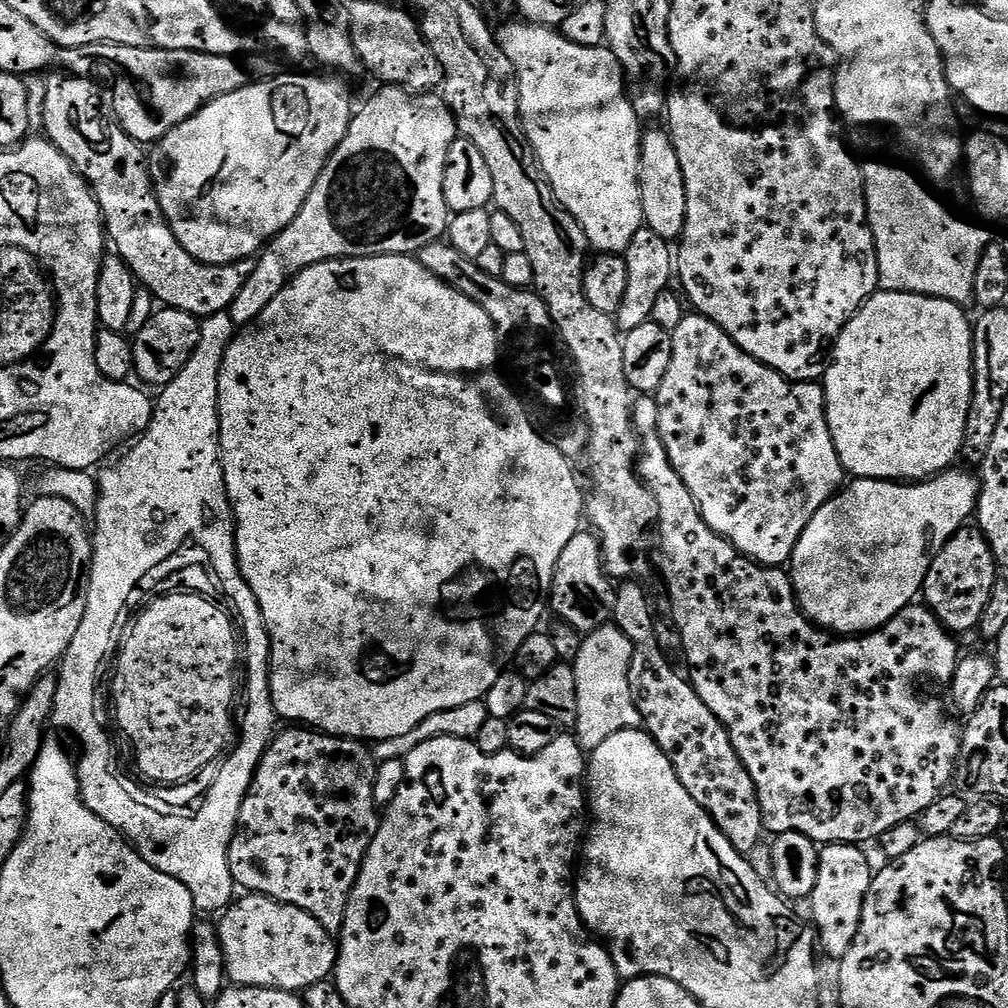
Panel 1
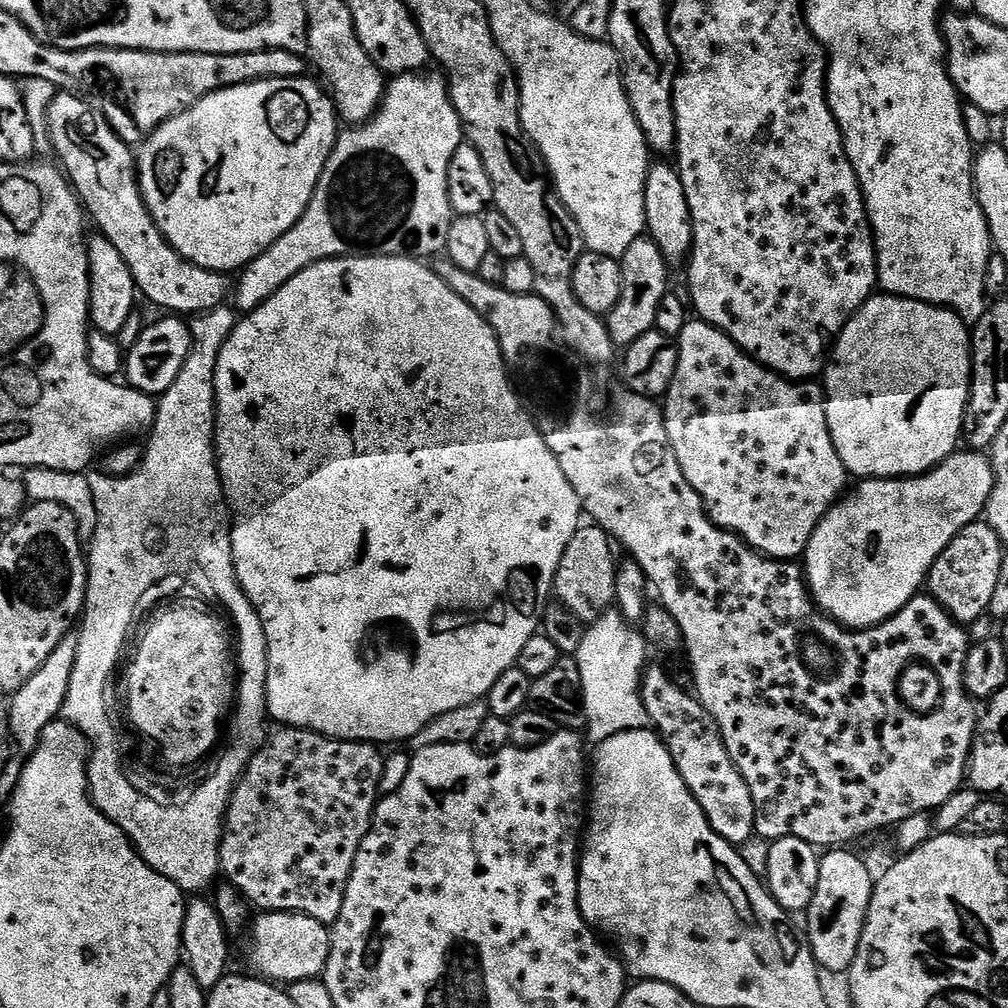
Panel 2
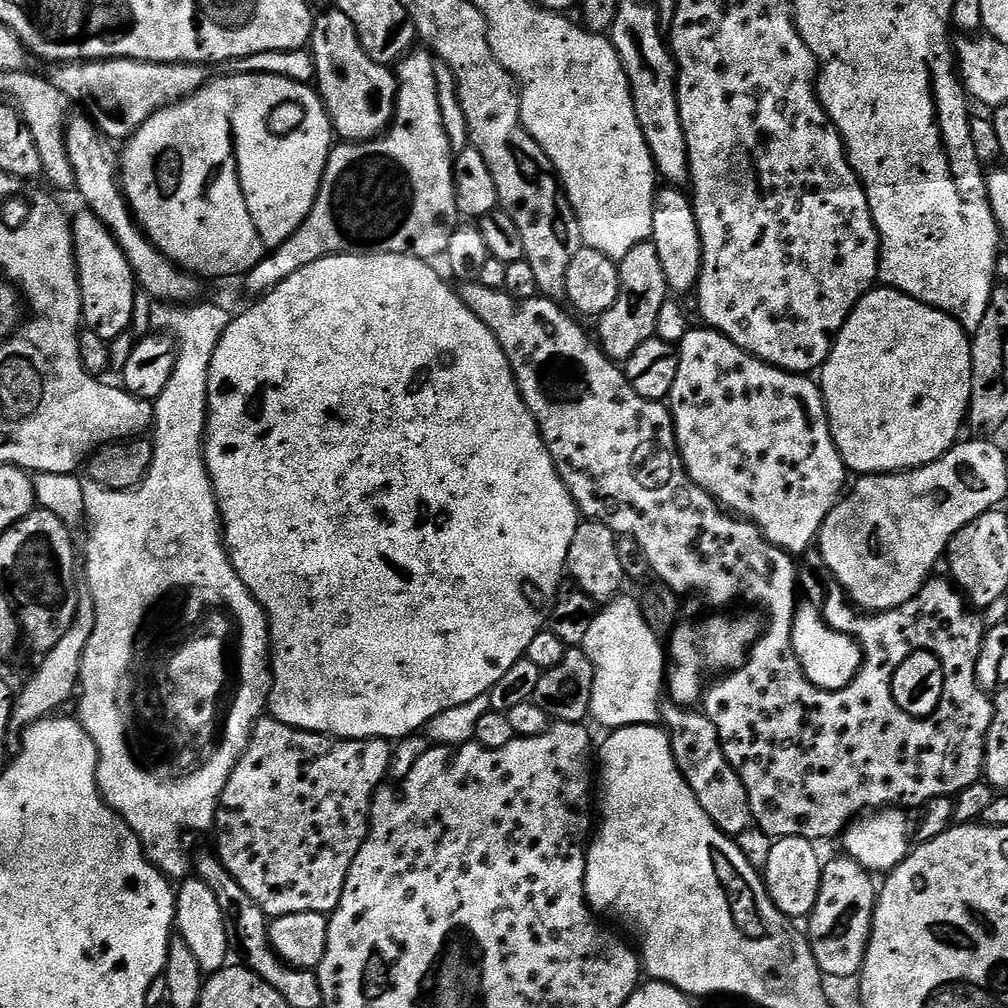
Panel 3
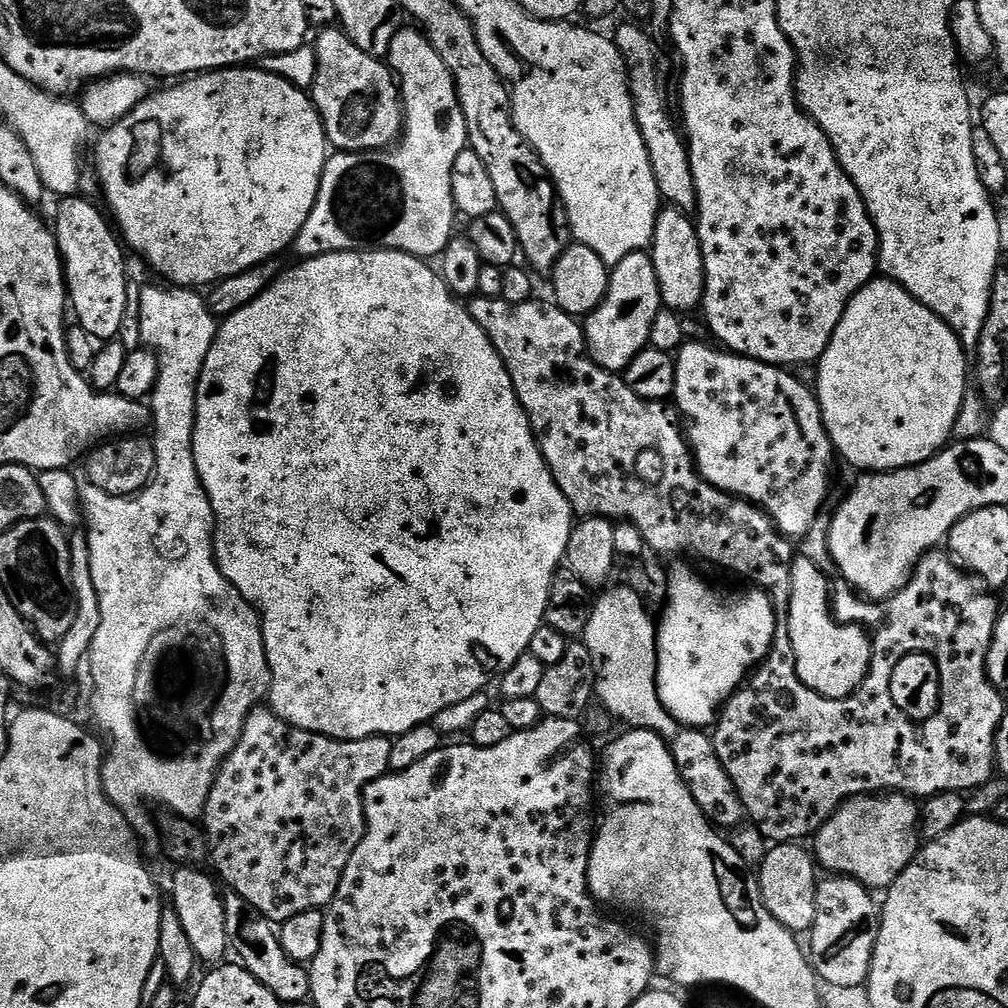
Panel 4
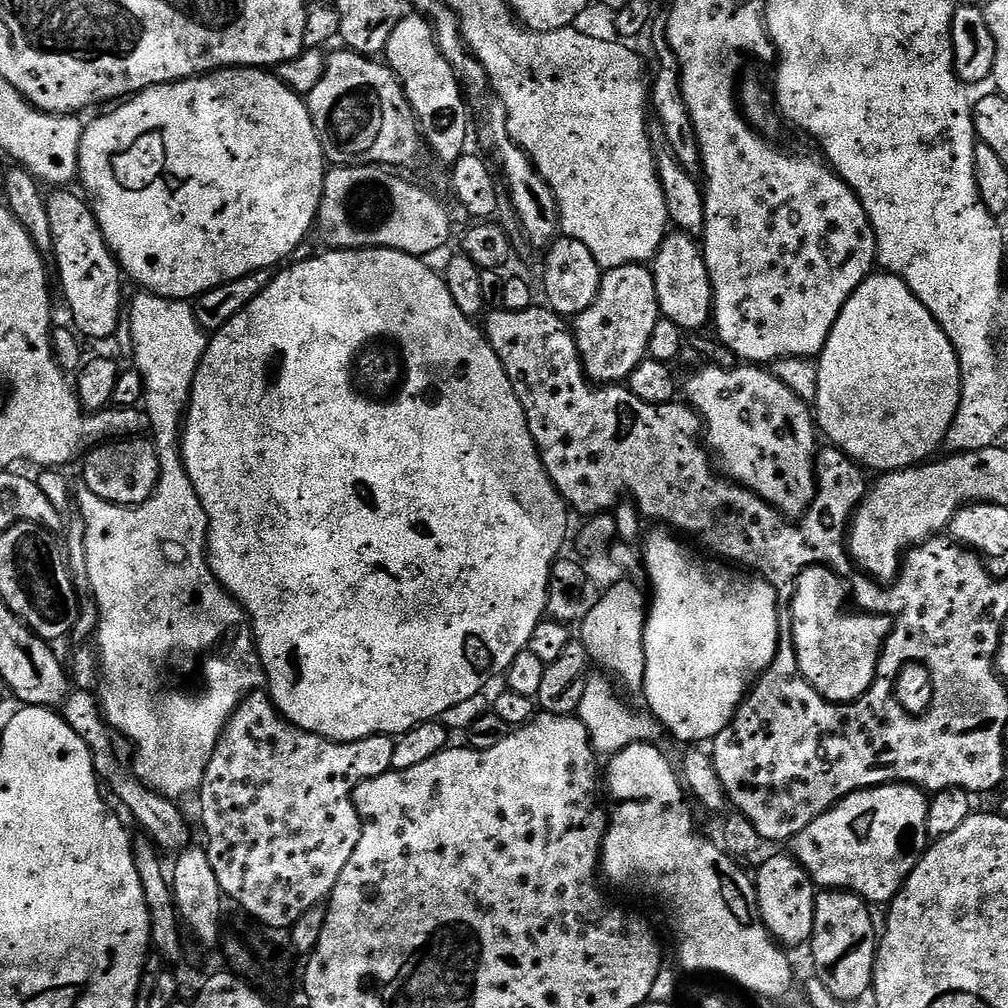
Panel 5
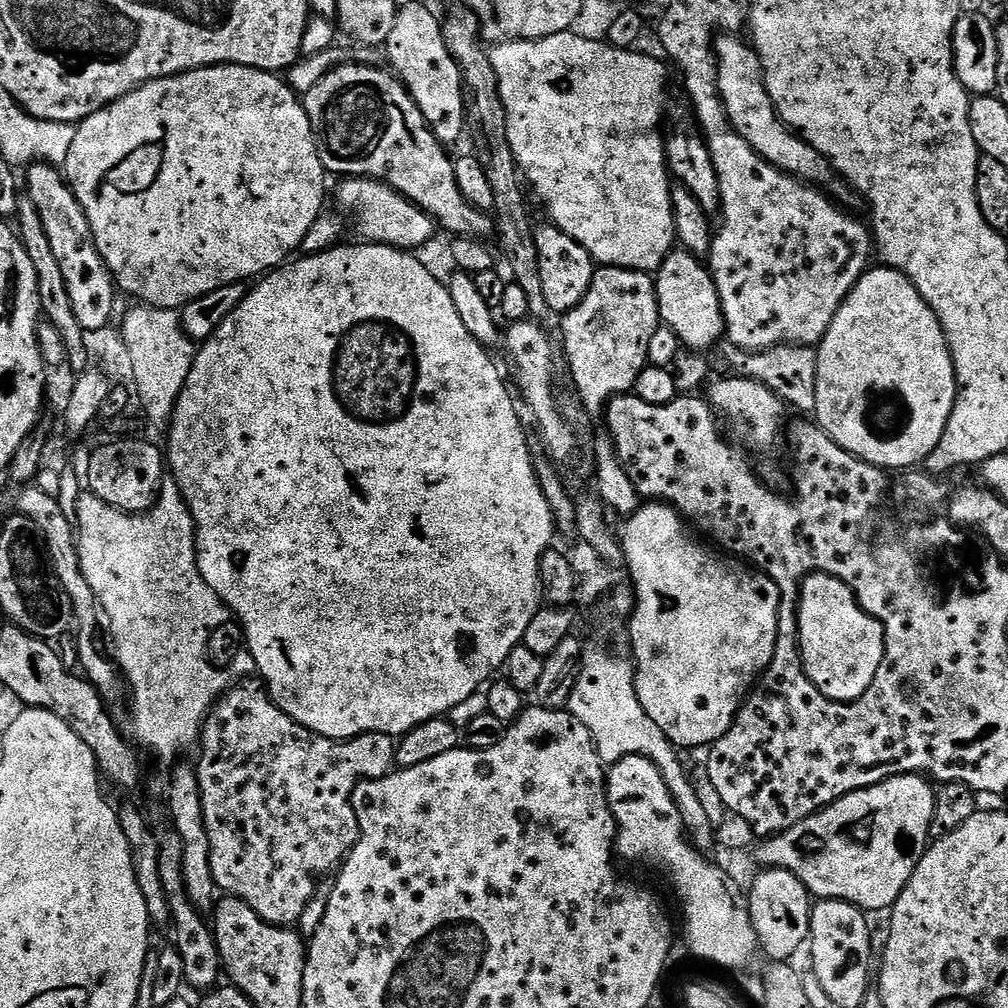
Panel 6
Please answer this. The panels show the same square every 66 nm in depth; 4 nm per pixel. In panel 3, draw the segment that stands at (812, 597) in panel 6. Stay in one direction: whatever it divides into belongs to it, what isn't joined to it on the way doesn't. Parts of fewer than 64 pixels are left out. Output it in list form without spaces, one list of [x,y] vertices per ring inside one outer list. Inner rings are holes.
[[[806,602],[791,617],[791,646],[807,680],[827,692],[836,692],[850,684],[860,669],[862,649],[849,634],[834,631],[826,624],[821,609]]]

